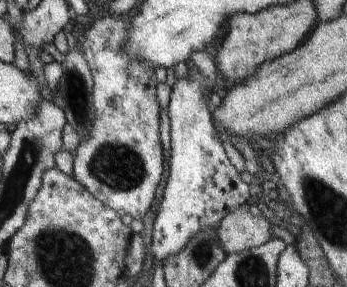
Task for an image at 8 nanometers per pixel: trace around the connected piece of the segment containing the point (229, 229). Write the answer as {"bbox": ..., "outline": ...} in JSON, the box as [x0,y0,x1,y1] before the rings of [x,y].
{"bbox":[218,208,272,255],"outline":[[[239,208],[226,215],[218,225],[219,245],[227,255],[265,245],[271,240],[272,227],[265,214],[255,217],[249,208]]]}

